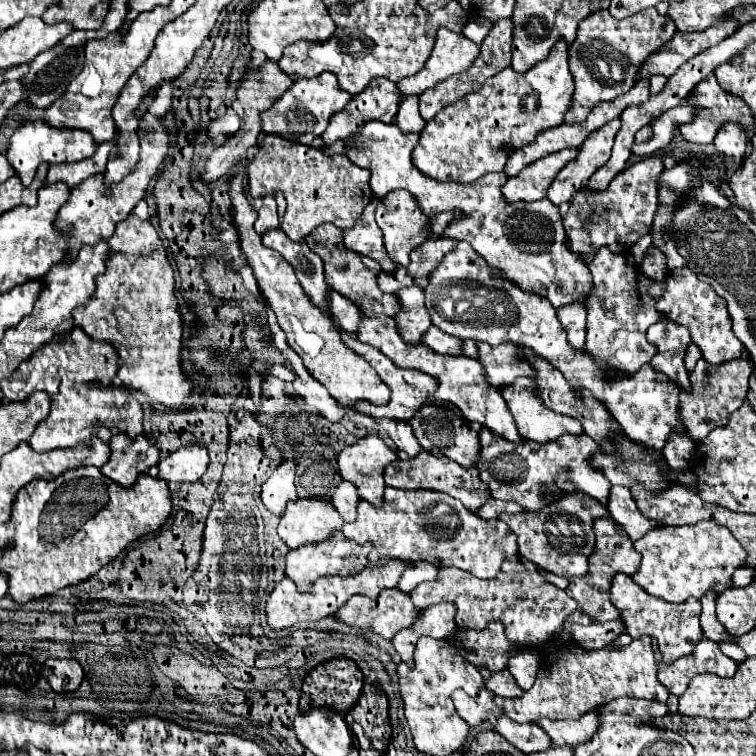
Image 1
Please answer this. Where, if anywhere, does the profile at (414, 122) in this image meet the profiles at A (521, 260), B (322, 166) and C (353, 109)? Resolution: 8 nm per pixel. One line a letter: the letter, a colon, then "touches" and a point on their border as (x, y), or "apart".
A: touches (403, 131)
B: apart
C: touches (396, 110)

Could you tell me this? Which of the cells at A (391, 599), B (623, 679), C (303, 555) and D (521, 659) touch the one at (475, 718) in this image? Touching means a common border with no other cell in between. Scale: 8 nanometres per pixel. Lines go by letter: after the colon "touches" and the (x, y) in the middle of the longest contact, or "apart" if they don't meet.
A: apart
B: touches (496, 705)
C: apart
D: apart

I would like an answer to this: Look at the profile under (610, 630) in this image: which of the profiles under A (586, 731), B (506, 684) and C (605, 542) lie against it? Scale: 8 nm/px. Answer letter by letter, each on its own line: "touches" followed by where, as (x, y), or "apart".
A: apart
B: apart
C: touches (606, 621)

